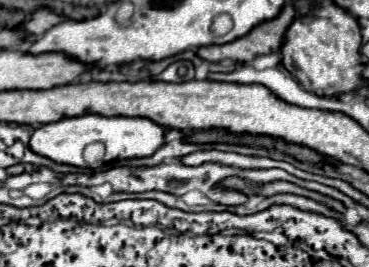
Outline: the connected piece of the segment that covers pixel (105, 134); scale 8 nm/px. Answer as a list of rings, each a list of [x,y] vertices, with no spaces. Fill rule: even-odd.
[[[87,113],[87,115],[41,125],[39,129],[33,131],[29,147],[35,153],[53,159],[55,163],[65,163],[65,165],[95,171],[103,163],[117,161],[117,159],[151,157],[165,143],[165,133],[167,133],[165,127],[161,127],[145,117],[103,117],[103,115]],[[95,141],[101,141],[107,151],[105,151],[105,157],[102,160],[89,164],[83,159],[83,149]]]

